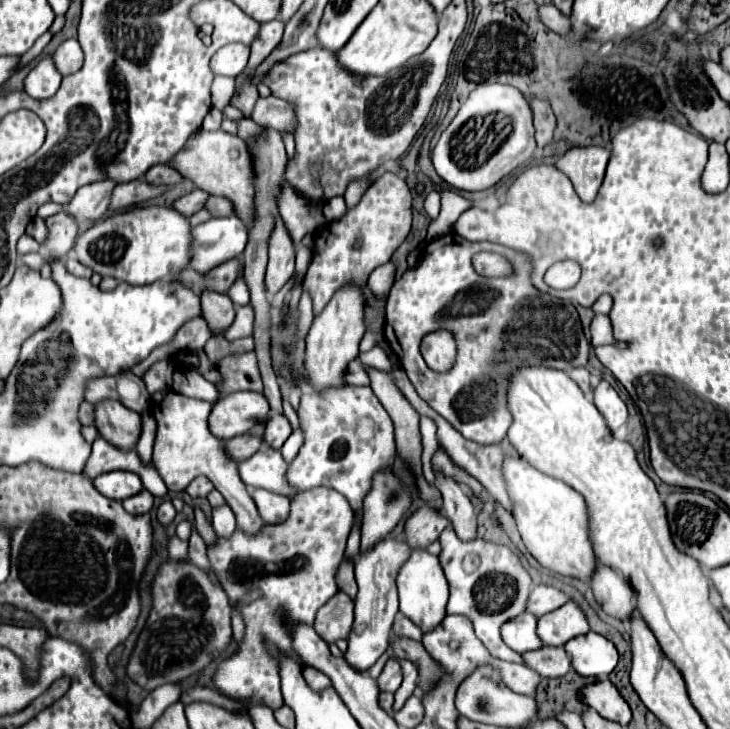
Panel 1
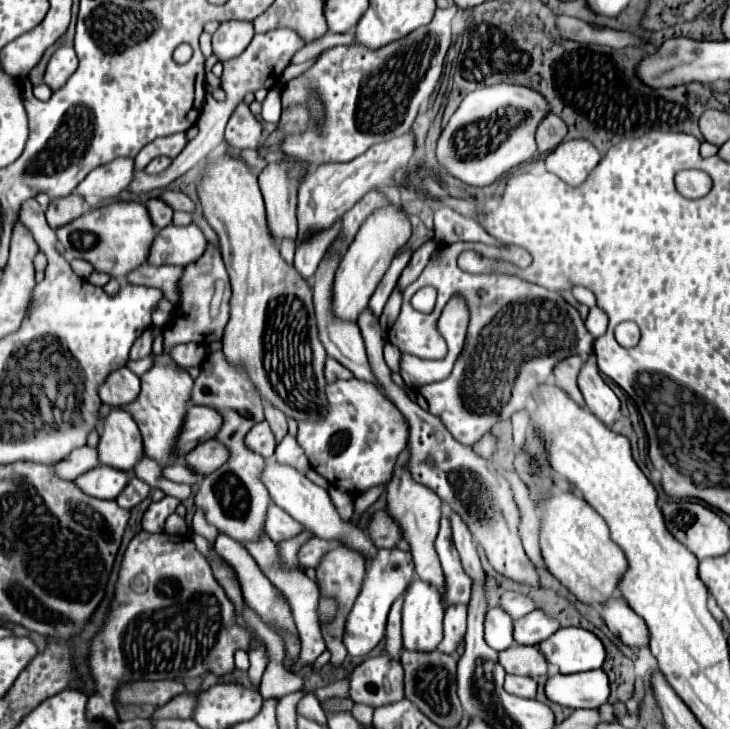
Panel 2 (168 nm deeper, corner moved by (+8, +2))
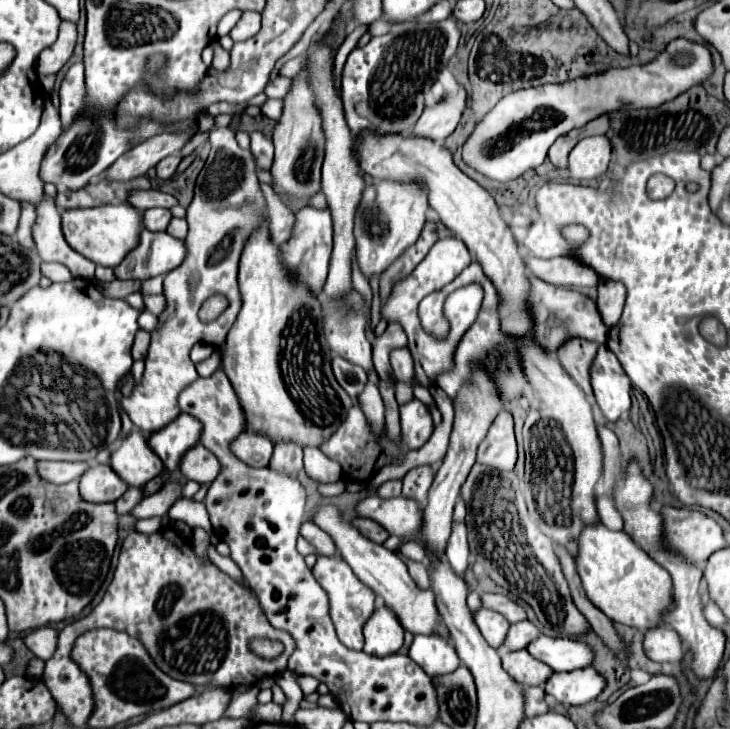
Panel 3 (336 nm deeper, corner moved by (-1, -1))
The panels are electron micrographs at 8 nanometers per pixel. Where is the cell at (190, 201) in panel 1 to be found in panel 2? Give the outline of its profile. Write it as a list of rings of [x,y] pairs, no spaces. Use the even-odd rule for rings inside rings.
[[[149,199],[145,203],[145,207],[147,207],[147,211],[149,211],[149,215],[151,215],[151,219],[153,219],[153,223],[155,223],[157,229],[163,229],[163,227],[171,225],[173,211],[161,199]]]

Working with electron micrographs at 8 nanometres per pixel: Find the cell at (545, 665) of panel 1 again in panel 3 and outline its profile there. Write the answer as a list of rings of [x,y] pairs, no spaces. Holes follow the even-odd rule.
[[[516,650],[502,656],[502,668],[520,684],[526,686],[542,686],[550,676],[552,668],[544,662],[536,660],[528,650]]]

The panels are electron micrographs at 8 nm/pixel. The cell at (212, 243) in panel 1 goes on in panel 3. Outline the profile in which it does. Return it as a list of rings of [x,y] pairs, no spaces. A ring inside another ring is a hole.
[[[144,230],[140,234],[140,246],[114,268],[114,274],[118,280],[148,280],[178,268],[186,260],[186,254],[184,240],[172,238],[168,232]]]

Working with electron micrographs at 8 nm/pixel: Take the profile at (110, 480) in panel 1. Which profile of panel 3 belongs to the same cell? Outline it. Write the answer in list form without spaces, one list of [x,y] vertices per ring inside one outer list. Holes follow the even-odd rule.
[[[96,464],[80,478],[80,496],[86,502],[116,502],[126,490],[128,484],[110,466]]]

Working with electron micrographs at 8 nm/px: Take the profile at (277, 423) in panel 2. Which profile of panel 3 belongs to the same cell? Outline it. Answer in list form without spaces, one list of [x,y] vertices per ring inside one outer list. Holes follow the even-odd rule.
[[[290,440],[278,442],[270,466],[276,470],[284,470],[288,474],[296,474],[298,470],[302,470],[302,448]]]

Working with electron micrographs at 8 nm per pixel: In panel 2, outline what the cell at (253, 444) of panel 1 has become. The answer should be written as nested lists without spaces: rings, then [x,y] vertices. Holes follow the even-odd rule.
[[[211,439],[207,443],[201,443],[191,453],[185,455],[185,463],[189,467],[195,467],[195,471],[203,471],[203,477],[217,471],[227,461],[229,451],[225,445],[221,445],[217,439]]]

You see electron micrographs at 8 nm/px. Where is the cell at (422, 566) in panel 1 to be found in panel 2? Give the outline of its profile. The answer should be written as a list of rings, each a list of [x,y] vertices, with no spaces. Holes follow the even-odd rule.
[[[413,579],[403,605],[403,649],[433,651],[443,639],[443,605],[435,587]]]

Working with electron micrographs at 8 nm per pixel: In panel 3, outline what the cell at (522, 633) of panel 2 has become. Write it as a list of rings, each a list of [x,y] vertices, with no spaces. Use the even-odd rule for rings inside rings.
[[[522,620],[522,622],[510,626],[508,638],[504,642],[504,648],[508,648],[508,650],[522,650],[532,640],[536,640],[538,636],[540,636],[540,630],[530,620]]]

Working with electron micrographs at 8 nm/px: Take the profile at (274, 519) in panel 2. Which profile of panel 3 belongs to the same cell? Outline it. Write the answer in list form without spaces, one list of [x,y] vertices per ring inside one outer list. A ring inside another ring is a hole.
[[[304,520],[300,526],[300,536],[306,538],[322,556],[334,556],[336,554],[336,546],[332,546],[332,540],[328,538],[328,534],[324,534],[324,530],[320,530],[314,522]]]

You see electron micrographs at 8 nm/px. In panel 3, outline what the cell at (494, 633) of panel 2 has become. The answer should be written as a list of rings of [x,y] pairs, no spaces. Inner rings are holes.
[[[482,608],[480,612],[476,612],[474,618],[476,618],[476,624],[478,624],[482,636],[486,638],[486,642],[492,648],[500,648],[506,640],[510,622],[502,614],[498,614],[494,610],[488,610],[488,608]]]

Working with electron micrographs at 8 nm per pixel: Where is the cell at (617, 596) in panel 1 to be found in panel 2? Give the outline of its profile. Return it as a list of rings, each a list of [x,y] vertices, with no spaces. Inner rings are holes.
[[[611,599],[609,603],[605,603],[601,607],[601,615],[603,615],[607,627],[611,629],[611,633],[615,637],[619,637],[627,647],[631,647],[631,649],[647,647],[647,627],[643,627],[643,619],[639,619],[639,615],[635,615],[635,611],[627,605],[627,601],[623,601],[623,599]]]

